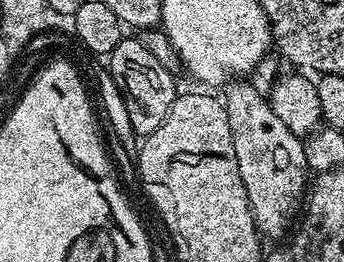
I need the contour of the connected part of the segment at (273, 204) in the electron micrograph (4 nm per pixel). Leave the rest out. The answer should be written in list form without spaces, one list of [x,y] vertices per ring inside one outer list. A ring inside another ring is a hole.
[[[243,78],[232,79],[225,88],[233,150],[237,150],[237,166],[241,170],[241,182],[245,182],[245,194],[253,210],[255,225],[260,233],[279,236],[292,227],[309,188],[304,141],[295,136],[289,126],[284,126],[277,114],[273,114],[270,99],[245,81]]]

